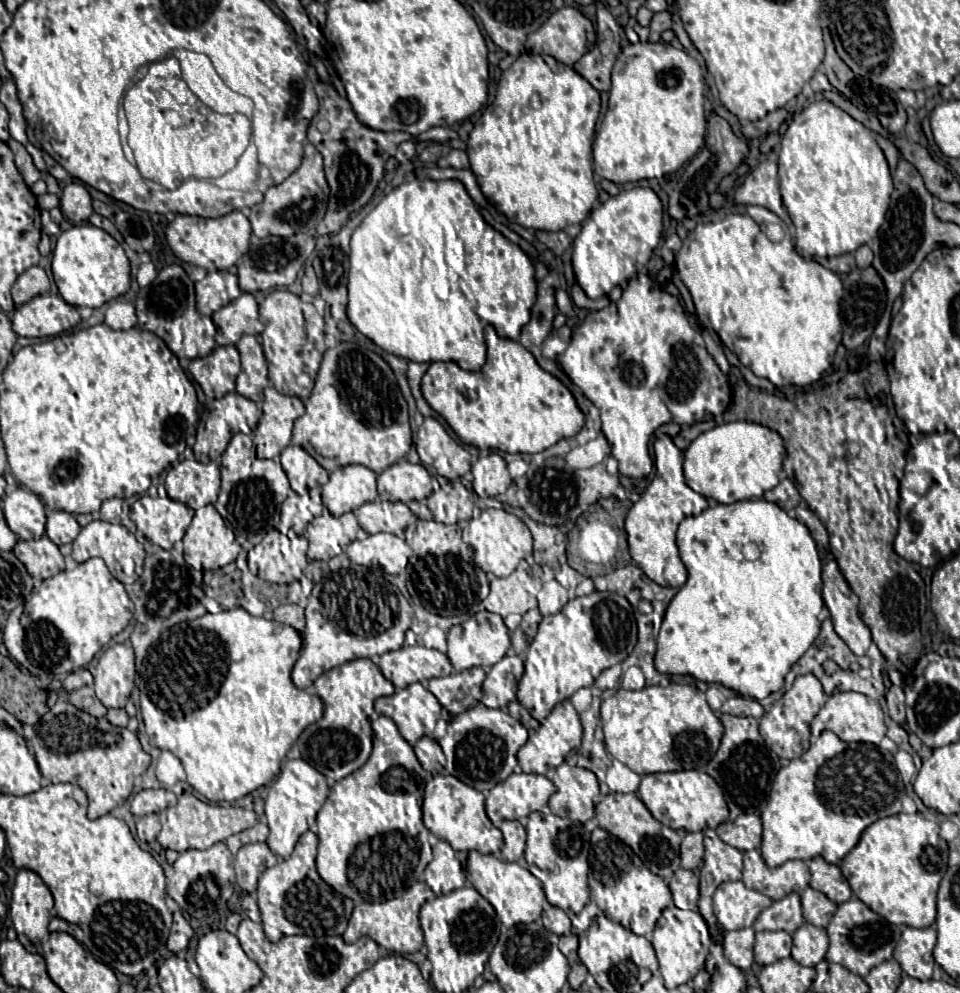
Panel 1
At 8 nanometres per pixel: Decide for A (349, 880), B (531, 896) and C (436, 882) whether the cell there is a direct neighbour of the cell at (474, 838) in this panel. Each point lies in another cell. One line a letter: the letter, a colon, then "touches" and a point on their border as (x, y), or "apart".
A: touches (422, 803)
B: touches (481, 852)
C: touches (449, 843)

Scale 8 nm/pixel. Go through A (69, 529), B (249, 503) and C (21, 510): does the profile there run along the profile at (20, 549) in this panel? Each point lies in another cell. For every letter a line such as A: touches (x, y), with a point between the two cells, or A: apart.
A: touches (51, 540)
B: apart
C: touches (31, 539)

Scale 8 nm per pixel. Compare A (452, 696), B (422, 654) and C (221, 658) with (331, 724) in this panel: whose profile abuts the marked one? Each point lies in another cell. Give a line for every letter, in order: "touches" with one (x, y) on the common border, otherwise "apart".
A: apart
B: touches (387, 678)
C: touches (317, 720)

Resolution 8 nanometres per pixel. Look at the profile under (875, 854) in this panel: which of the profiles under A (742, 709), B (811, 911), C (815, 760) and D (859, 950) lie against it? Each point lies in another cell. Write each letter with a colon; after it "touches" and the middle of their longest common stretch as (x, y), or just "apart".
A: apart
B: apart
C: touches (865, 829)
D: touches (877, 913)

